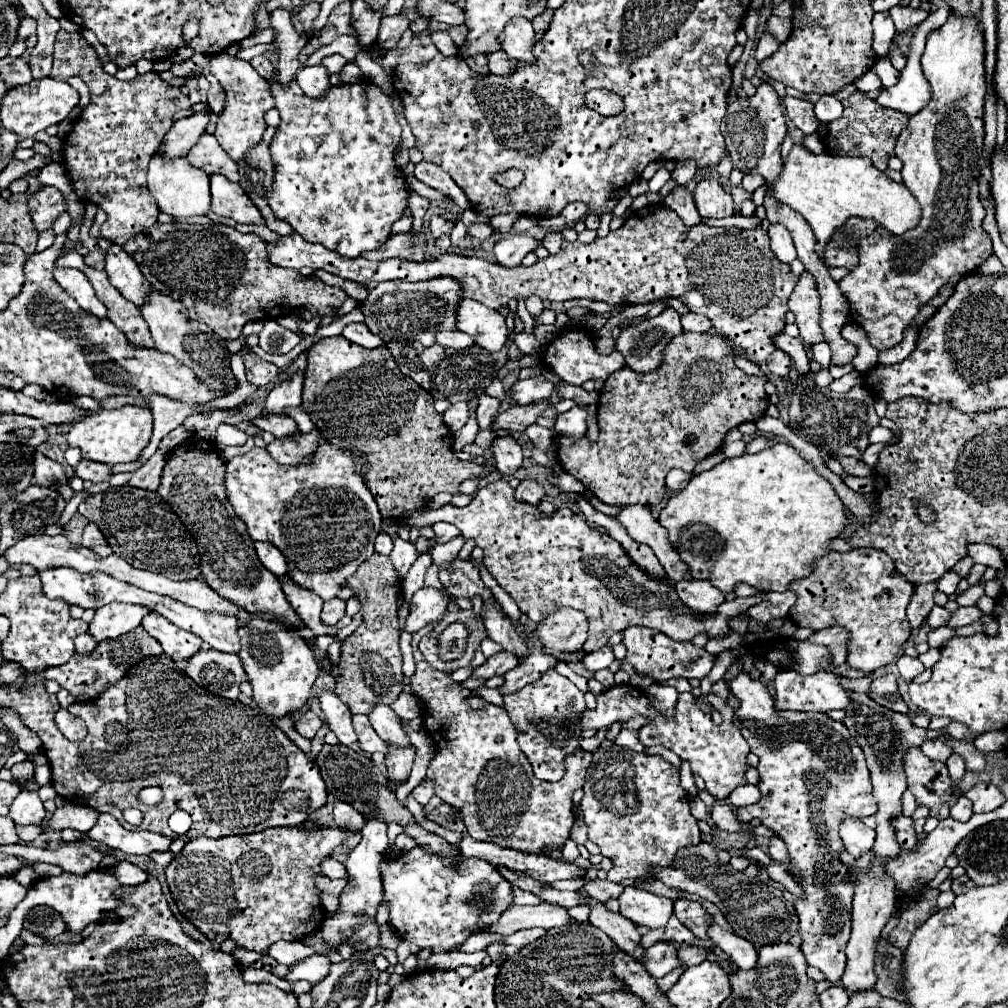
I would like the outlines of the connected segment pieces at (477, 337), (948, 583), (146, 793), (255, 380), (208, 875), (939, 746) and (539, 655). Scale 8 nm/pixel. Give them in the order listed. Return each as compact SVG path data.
M466 298L458 302L456 328L470 334L474 342L488 352L502 350L508 340L508 326L504 316Z
M946 572L942 578L940 578L940 582L938 582L938 590L940 592L944 592L944 594L954 594L956 592L956 588L958 588L958 584L960 584L960 576L958 574L952 574L952 572Z
M146 788L146 790L140 792L140 802L142 804L154 806L154 804L158 804L158 798L162 798L162 790L158 790L158 788Z
M244 352L242 360L244 360L244 366L246 366L246 378L254 386L266 386L278 374L278 366L274 366L272 362L262 360L254 352Z
M268 828L264 832L258 832L258 834L244 834L244 836L230 836L230 838L194 838L190 840L180 854L174 856L174 860L166 866L166 880L168 880L168 886L170 886L170 892L172 892L172 898L178 906L178 910L184 914L184 918L194 924L208 940L216 942L216 944L222 944L224 940L234 940L238 948L246 948L246 950L254 950L258 954L266 954L268 948L278 942L278 940L304 940L306 936L310 936L312 932L320 930L322 928L322 922L326 918L326 910L320 902L320 890L316 888L316 876L322 876L322 860L328 858L334 848L346 840L348 836L352 836L356 832L350 832L350 830L342 830L342 828L322 828L322 830L314 830L314 832L306 832L306 830L300 830L300 828Z
M942 732L936 740L924 740L924 744L920 746L922 752L932 758L932 760L940 760L940 762L946 762L952 754L952 748L946 744L946 732Z
M530 652L524 662L520 662L520 666L516 666L514 670L510 670L504 678L506 684L504 688L500 688L500 694L512 694L520 688L524 688L526 684L536 682L542 674L546 674L548 670L552 670L558 664L560 658L546 654L546 652Z

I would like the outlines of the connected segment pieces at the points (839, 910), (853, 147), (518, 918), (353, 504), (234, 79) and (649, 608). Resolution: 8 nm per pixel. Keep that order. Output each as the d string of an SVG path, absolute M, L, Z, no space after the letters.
M744 670L728 682L728 688L740 700L734 726L740 728L750 750L760 758L758 772L762 780L758 784L762 800L738 810L738 820L748 824L752 818L758 818L786 842L790 862L784 868L798 868L802 872L800 886L806 892L806 898L794 904L800 918L800 948L806 954L808 966L822 970L828 982L838 982L846 966L844 946L850 936L854 894L850 882L842 884L836 878L838 874L846 874L846 866L838 858L842 850L838 828L844 816L864 818L878 810L864 752L848 728L826 714L776 710L766 684L754 682Z
M854 92L844 98L844 114L840 120L828 124L828 132L822 136L826 152L834 154L834 140L836 140L836 154L846 156L868 156L878 170L888 168L888 160L894 156L894 144L898 134L908 124L906 114L898 114L896 110L882 108L876 100L868 98L862 92Z
M546 902L538 904L538 906L516 906L512 904L508 910L502 912L502 916L494 922L484 926L478 932L490 932L490 934L500 934L500 936L508 936L514 934L518 930L526 930L526 928L556 928L556 926L564 926L570 922L570 916L566 912L566 908L560 906L550 906Z
M320 442L316 452L296 466L282 466L268 454L266 448L256 446L242 456L234 456L226 464L226 498L236 516L244 520L248 536L252 540L272 542L278 546L288 562L288 578L316 592L322 600L334 598L336 592L346 586L346 578L374 554L374 540L380 534L382 516L374 496L368 492L362 472L358 470L360 462L362 458L354 456L348 448Z
M226 52L210 56L210 74L218 78L222 88L230 86L230 94L226 94L224 110L218 118L214 136L232 160L240 160L244 158L248 148L256 146L262 140L262 134L266 130L264 112L274 108L274 98L266 86L266 80L248 62L238 60L236 56L230 56Z
M506 480L492 482L476 492L472 502L464 508L454 508L450 504L434 510L434 508L422 508L416 510L412 516L402 518L408 526L432 526L436 522L450 522L460 528L462 536L466 540L476 540L476 546L484 548L484 564L488 566L490 574L498 580L498 584L514 598L520 612L526 614L532 622L544 620L548 614L562 606L572 606L586 614L590 622L588 640L584 642L584 652L594 652L606 646L608 638L620 630L626 630L630 626L646 626L660 630L662 634L670 636L672 640L684 642L692 640L696 634L706 634L708 638L724 638L730 634L728 618L736 614L744 614L750 606L758 604L764 598L764 592L750 596L750 598L736 598L732 602L724 602L718 606L718 612L714 614L698 614L692 612L684 602L676 596L674 582L668 578L654 578L648 572L644 572L638 564L630 560L622 544L618 544L614 538L610 538L606 532L590 526L584 518L574 514L570 508L558 508L552 512L552 516L544 516L538 506L520 504L514 498L514 488Z

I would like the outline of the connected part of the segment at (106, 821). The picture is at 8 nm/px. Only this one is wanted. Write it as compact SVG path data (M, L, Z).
M100 813L98 822L88 832L88 835L92 840L98 841L112 850L126 852L126 854L164 852L172 844L172 840L162 834L154 834L154 832L146 832L146 830L128 832L108 813Z

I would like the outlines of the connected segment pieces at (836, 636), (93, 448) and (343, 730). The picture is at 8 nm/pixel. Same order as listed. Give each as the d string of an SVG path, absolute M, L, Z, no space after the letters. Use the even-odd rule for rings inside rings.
M830 626L830 628L824 628L820 632L814 632L808 640L828 646L832 650L834 664L842 664L842 660L846 660L846 656L848 656L850 636L848 636L848 630L844 630L842 626Z
M124 406L120 410L98 410L90 418L82 418L72 424L68 432L68 444L78 446L82 450L84 460L118 464L118 462L134 462L146 448L152 436L152 412L148 408Z
M324 690L320 694L320 708L324 714L324 720L328 728L338 736L342 744L354 744L356 742L356 732L350 722L350 710L348 706L330 690Z

